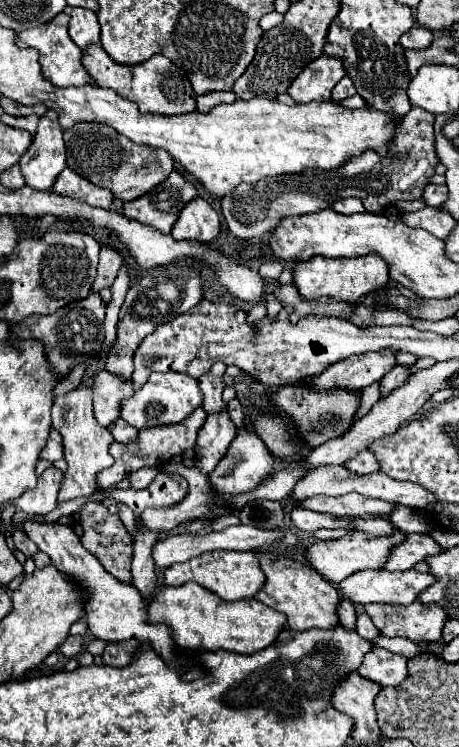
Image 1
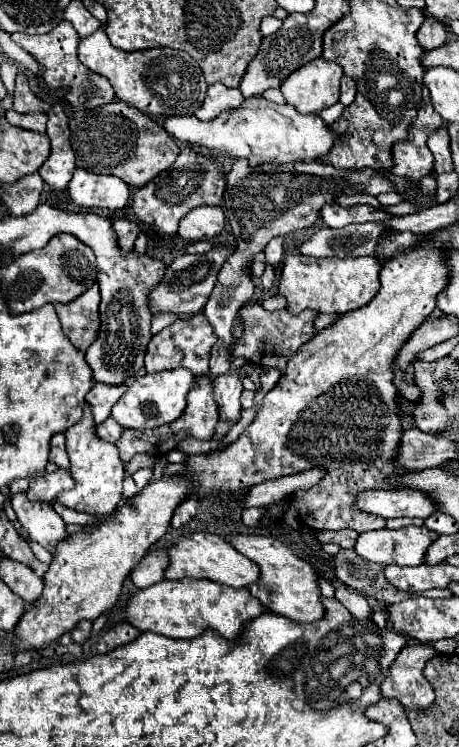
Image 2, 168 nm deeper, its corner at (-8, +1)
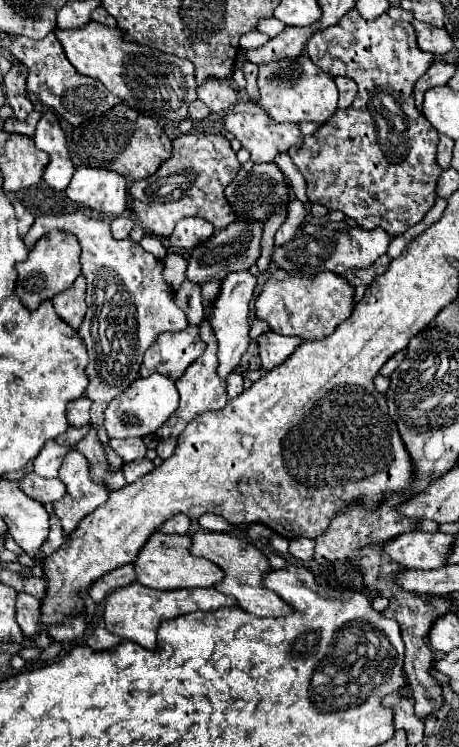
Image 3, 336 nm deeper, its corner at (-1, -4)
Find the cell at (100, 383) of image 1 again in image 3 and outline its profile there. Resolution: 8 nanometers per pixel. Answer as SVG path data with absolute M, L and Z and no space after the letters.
M82 396L82 398L74 400L74 402L68 402L68 406L66 406L66 418L68 418L68 422L72 426L82 428L82 426L90 424L88 410L90 410L90 398Z

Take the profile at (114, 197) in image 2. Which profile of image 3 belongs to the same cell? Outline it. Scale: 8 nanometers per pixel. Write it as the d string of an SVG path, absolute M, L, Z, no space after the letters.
M90 166L76 168L66 194L72 202L86 204L96 212L114 216L120 216L128 202L126 178L122 174Z

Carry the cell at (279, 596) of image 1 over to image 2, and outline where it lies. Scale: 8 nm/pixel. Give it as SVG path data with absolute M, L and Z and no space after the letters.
M237 535L231 537L231 545L243 553L245 557L253 559L259 569L261 577L257 583L249 587L251 595L255 595L265 609L271 613L283 615L295 623L315 623L325 615L325 607L321 603L321 589L319 589L319 575L313 565L301 557L297 557L285 543L273 537L259 537L259 535Z

